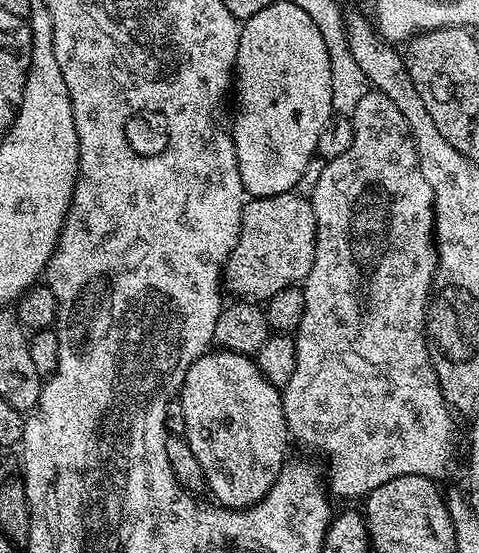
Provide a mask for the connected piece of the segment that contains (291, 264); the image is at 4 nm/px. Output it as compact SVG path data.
M293 191L282 195L254 197L245 204L238 243L224 265L226 289L229 294L233 293L233 298L264 303L269 297L278 295L278 291L307 278L316 258L316 220L311 200L307 196L299 197L298 194L299 192Z

